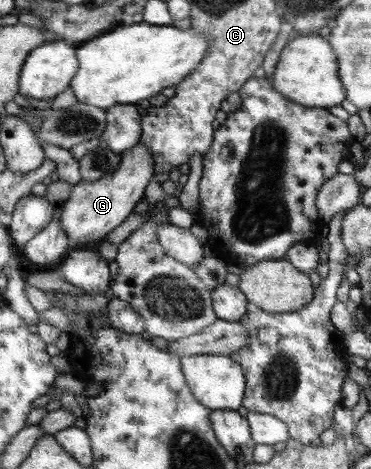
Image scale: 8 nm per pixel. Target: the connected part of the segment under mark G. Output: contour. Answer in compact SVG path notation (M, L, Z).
M138 142L135 147L119 153L118 156L121 162L117 163L117 171L99 180L80 180L72 185L69 198L59 208L59 227L66 233L73 247L93 246L104 241L105 236L129 214L138 210L143 201L143 190L153 176L152 152Z

